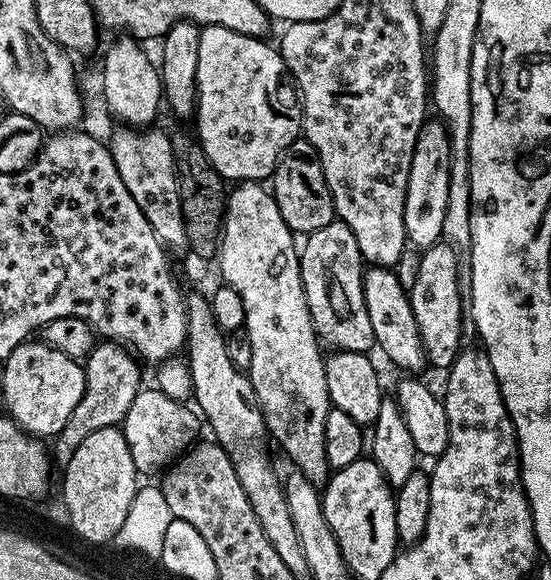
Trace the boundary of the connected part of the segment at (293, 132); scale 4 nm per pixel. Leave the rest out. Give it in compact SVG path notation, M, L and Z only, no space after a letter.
M205 26L202 28L202 33L200 34L200 50L198 51L196 57L196 94L198 97L196 98L196 102L194 103L194 115L192 117L193 123L198 123L198 128L196 127L196 139L199 144L202 145L202 149L204 150L204 154L208 158L208 162L212 162L212 166L219 172L222 176L223 180L227 182L266 182L273 177L274 168L278 164L278 159L285 152L290 149L290 143L293 140L299 139L301 130L302 130L302 101L298 94L298 85L294 82L294 77L290 75L290 71L288 70L288 66L284 62L284 58L282 57L281 51L277 47L274 48L270 44L265 44L267 41L265 39L249 36L248 34L236 34L236 30L228 30L228 26Z

